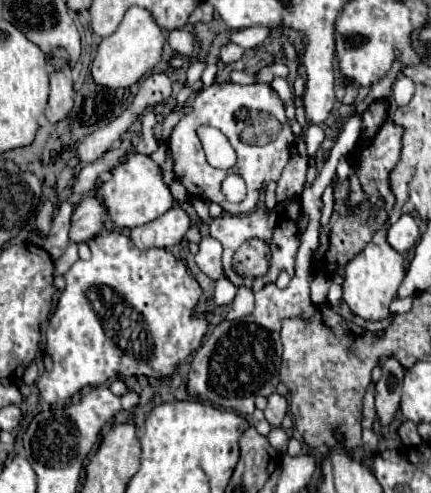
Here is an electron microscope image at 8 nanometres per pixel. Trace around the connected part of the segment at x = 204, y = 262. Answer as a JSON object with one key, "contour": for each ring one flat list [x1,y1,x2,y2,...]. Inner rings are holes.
{"contour":[[203,236,199,242,199,252,195,256,195,262,203,274,207,274,211,280,219,280,225,276,223,264,221,264,221,246,213,236]]}

